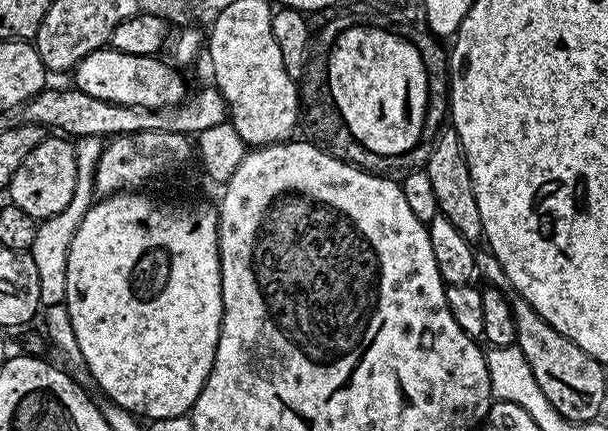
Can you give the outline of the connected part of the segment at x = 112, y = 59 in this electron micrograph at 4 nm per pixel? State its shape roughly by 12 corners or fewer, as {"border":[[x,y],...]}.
{"border":[[102,49],[72,86],[99,101],[158,111],[187,98],[157,55]]}

